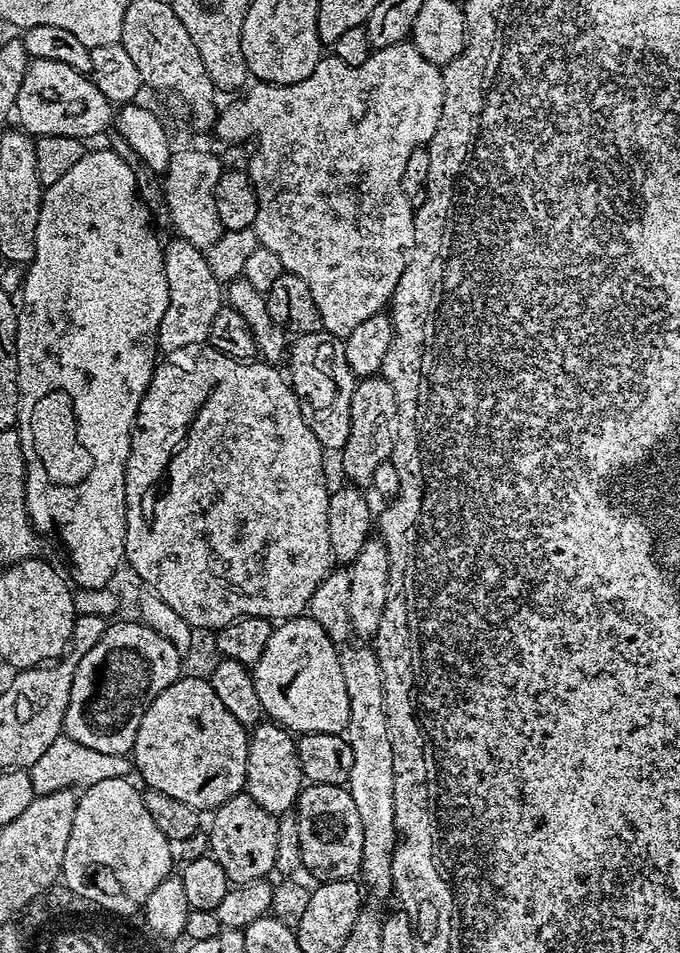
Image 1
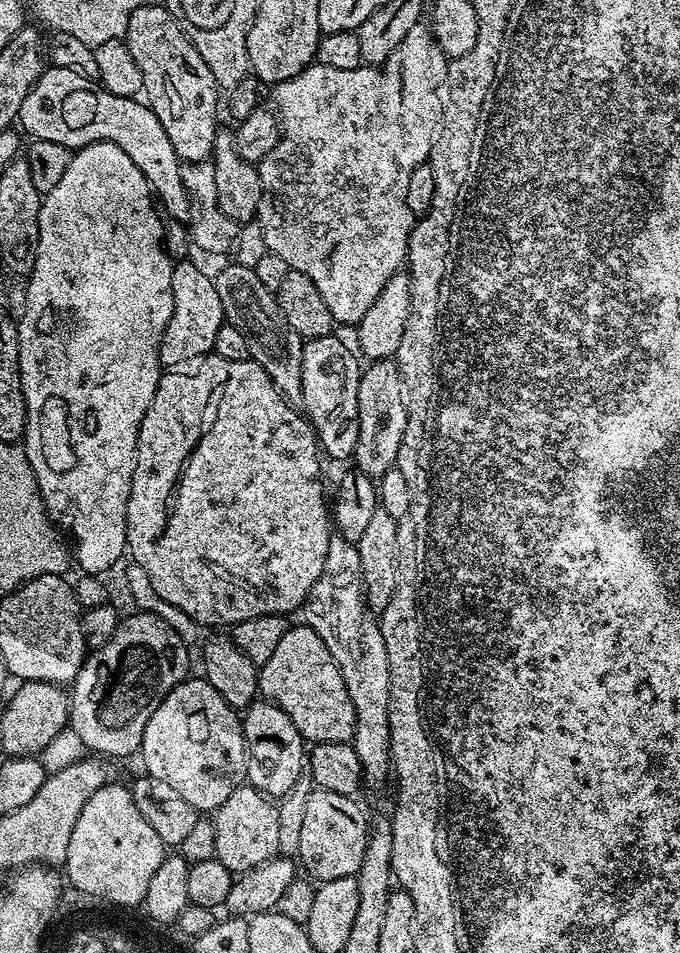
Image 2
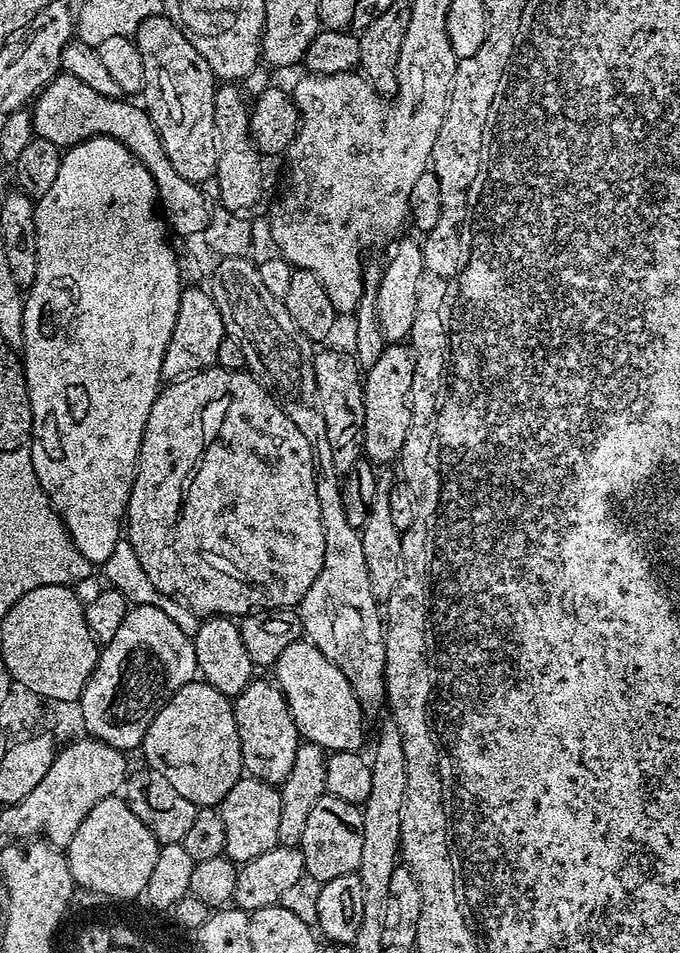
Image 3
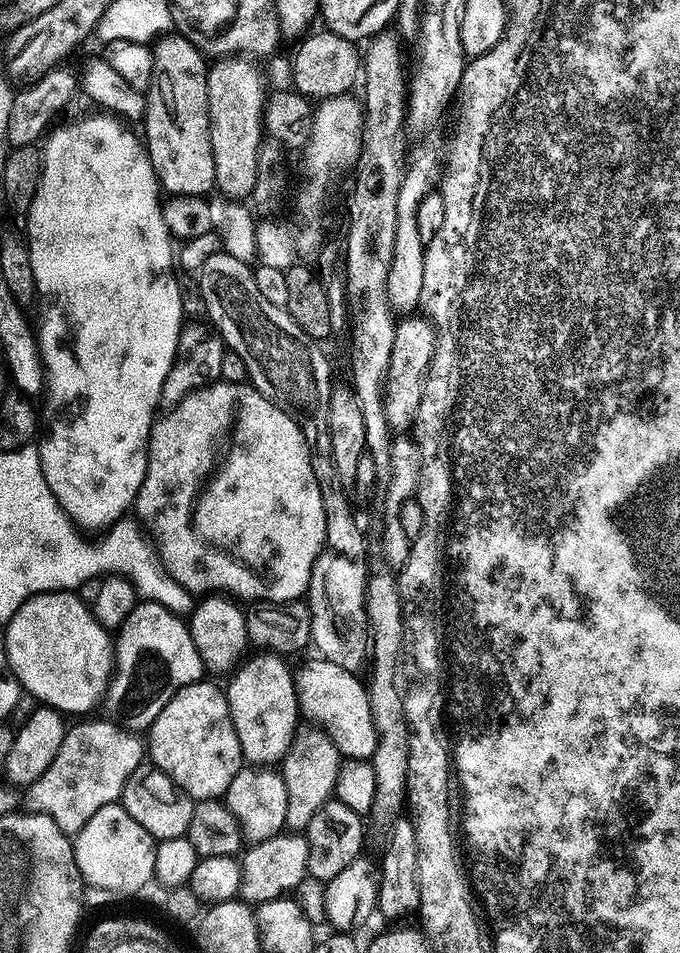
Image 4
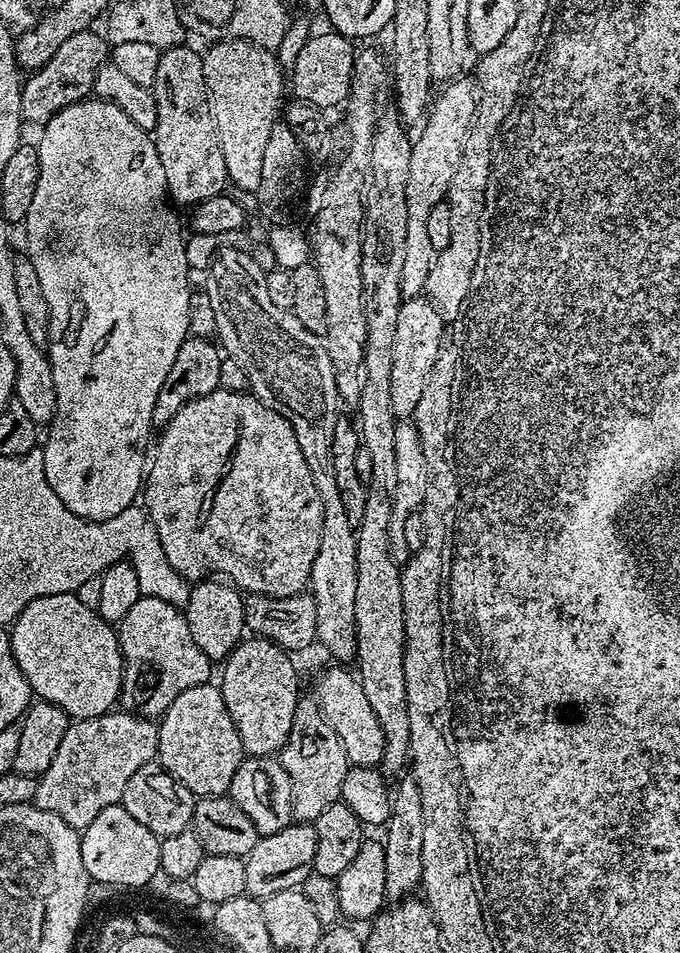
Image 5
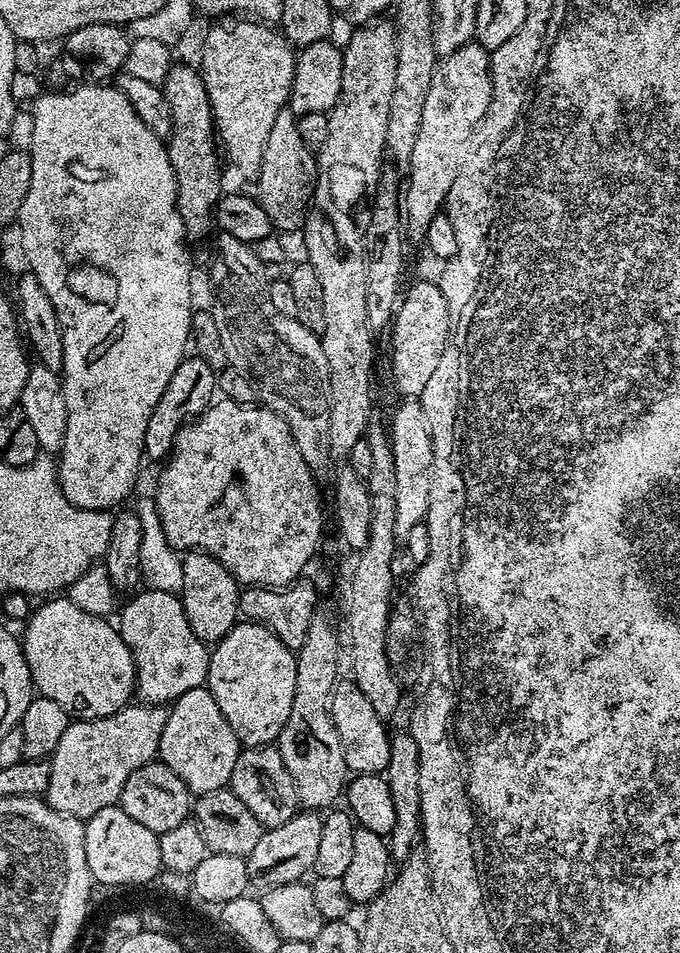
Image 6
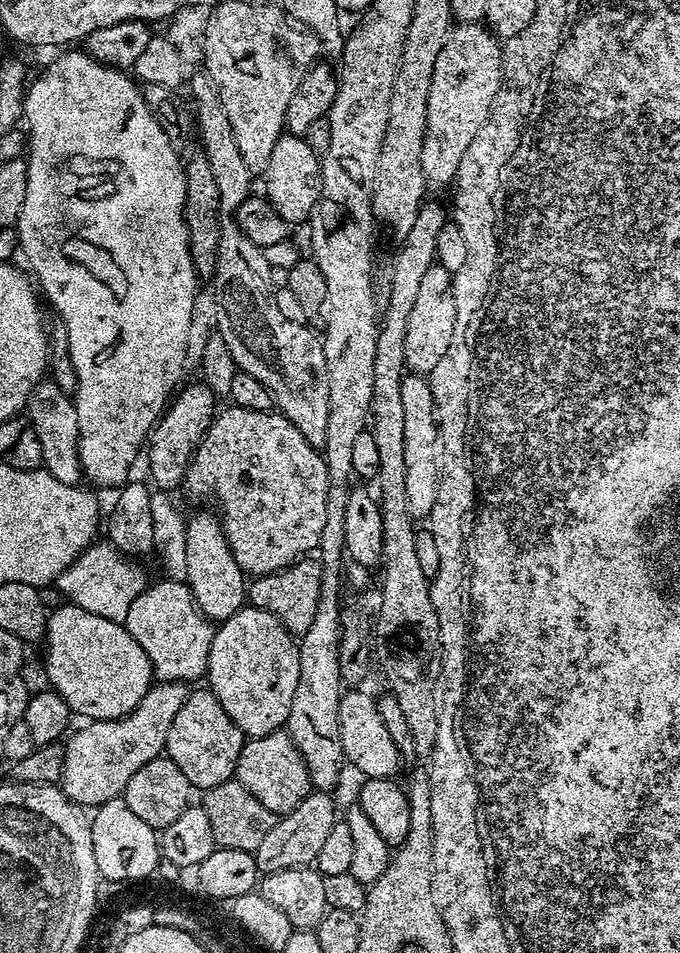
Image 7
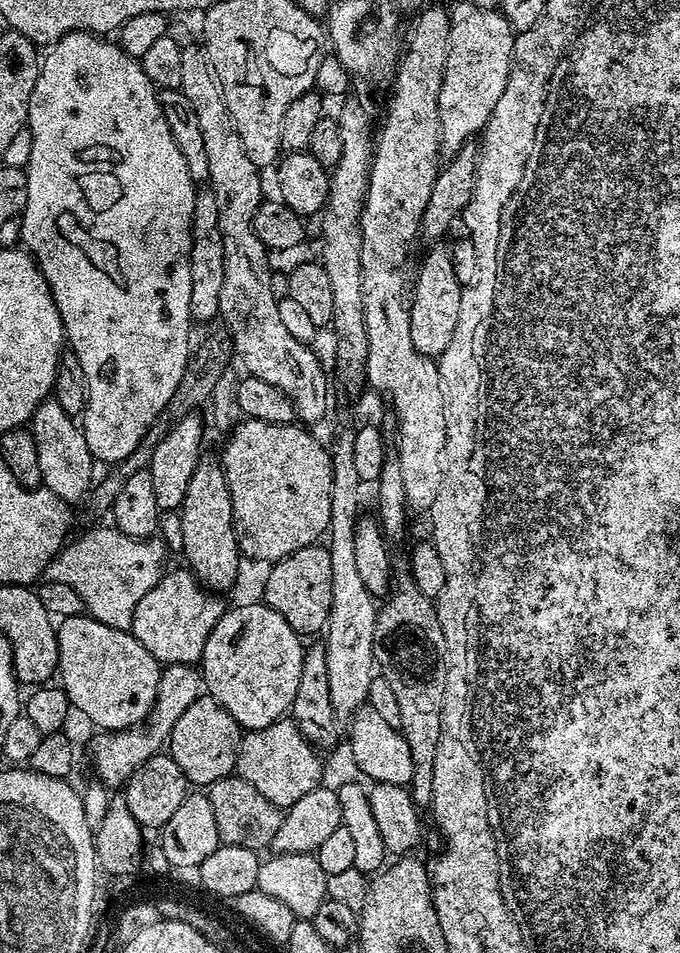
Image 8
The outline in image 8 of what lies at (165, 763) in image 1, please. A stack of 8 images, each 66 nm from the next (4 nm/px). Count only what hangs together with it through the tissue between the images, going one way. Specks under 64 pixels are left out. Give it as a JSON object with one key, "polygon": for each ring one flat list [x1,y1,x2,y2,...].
{"polygon":[[201,694,194,702,190,702,189,708,182,713,182,718,178,718,178,722,174,722,172,737,167,740,166,748,174,758,174,762,178,762,178,766,182,766,182,774,186,774,189,785,207,786,218,782,218,778,235,773,241,735,240,724,234,722,234,718,230,718,228,711,212,696]]}

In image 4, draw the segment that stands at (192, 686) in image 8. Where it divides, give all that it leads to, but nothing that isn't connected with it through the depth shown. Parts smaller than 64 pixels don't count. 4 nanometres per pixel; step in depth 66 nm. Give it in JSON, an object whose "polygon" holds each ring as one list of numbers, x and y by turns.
{"polygon":[[88,720,67,729,54,762,34,783,28,785,27,811,50,816,69,838,102,810,102,806,117,803,124,795,124,783,139,764,145,763,146,744,139,735,123,730,117,723]]}

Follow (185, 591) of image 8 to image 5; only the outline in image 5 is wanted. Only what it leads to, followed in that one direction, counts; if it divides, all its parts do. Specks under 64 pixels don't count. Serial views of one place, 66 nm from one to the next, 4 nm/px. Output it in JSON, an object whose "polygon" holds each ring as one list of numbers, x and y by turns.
{"polygon":[[141,596,138,602,134,602,130,614,122,618,122,622,118,625,118,635,120,653,124,656,124,673,118,701,123,711,131,712,134,716,159,718,170,706,170,702,174,702,174,698,182,694,182,690,190,686,209,683,213,679,213,661,208,660,206,654,202,654,202,650,198,650,198,642,194,642,194,637,190,634,187,615,170,602,162,602,162,598]]}

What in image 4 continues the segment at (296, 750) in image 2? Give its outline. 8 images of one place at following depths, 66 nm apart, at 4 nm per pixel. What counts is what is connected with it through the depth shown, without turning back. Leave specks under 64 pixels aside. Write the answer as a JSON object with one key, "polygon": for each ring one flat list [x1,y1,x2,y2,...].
{"polygon":[[252,654,241,663,226,684,228,709,234,722,234,734,238,734,240,755,252,766,276,766,290,750,290,742,294,738,301,719,300,703,296,701,296,681,293,669,288,669,289,661,279,654]]}

